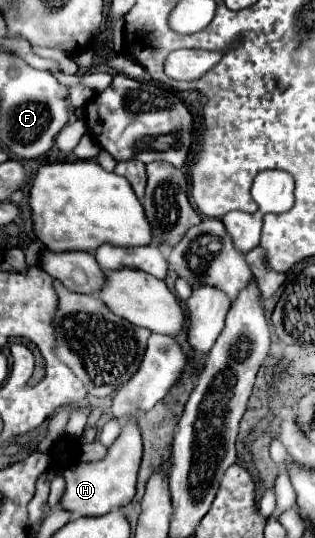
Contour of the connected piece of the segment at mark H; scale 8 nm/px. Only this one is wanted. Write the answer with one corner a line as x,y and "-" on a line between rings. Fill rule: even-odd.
127,421
121,429
121,435
109,447
105,459
91,463
79,461
63,469
65,493
59,501
59,507
71,513
71,517
97,517
131,503
135,495
139,463
141,463
141,433
133,421

